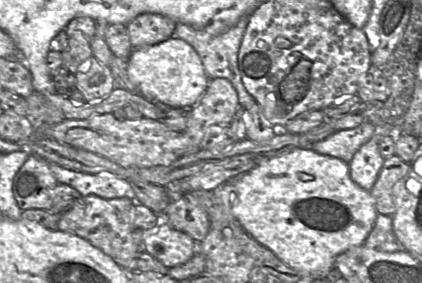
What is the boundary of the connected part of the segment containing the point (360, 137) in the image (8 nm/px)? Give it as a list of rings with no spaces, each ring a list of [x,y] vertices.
[[[365,122],[353,129],[336,131],[324,140],[313,144],[313,149],[323,155],[339,158],[349,163],[358,149],[375,135],[401,135],[400,127],[375,126]]]

